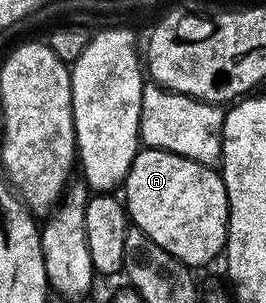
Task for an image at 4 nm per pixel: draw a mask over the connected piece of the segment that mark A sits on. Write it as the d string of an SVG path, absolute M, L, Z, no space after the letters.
M141 149L124 181L122 198L131 225L186 266L204 266L223 255L224 246L228 243L228 197L223 177L213 167L203 166L201 162L195 162L186 156L171 154L168 150Z

